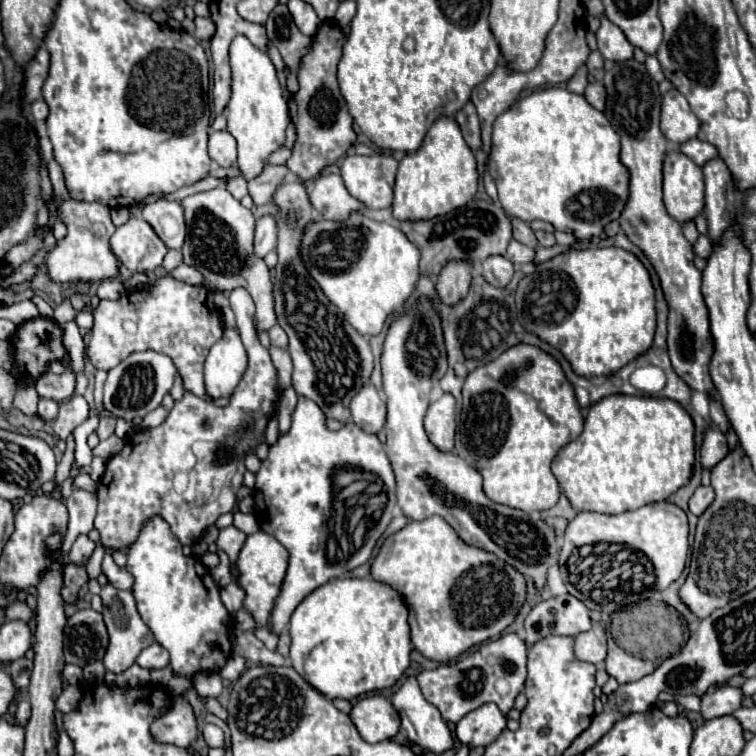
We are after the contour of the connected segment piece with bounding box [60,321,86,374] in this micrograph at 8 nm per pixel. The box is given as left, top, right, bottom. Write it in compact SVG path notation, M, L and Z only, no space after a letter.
M74 321L64 323L61 325L64 331L63 341L66 349L69 352L71 359L71 368L76 373L83 373L84 371L84 361L86 358L86 345L84 345L84 340L79 332L78 326Z

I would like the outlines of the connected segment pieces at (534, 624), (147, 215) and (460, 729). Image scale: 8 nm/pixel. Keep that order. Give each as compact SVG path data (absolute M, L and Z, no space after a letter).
M560 595L532 607L524 621L524 629L528 645L534 645L538 639L546 639L550 635L576 637L578 633L590 629L590 613L576 597Z
M156 201L152 205L146 205L142 217L152 225L152 229L170 249L182 247L186 237L186 225L184 211L178 201Z
M492 703L470 711L456 723L456 739L468 747L486 747L506 729L506 715Z

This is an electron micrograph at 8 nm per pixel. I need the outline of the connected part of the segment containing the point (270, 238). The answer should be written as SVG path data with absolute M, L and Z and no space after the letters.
M272 215L262 217L256 223L256 233L254 233L254 253L258 257L264 257L276 247L276 219Z

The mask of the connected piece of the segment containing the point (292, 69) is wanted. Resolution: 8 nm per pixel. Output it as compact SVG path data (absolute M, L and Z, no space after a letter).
M282 3L270 13L270 17L266 21L266 31L268 31L268 39L278 47L278 51L288 67L287 89L290 93L296 93L298 91L296 67L312 39L298 31L286 5L282 5Z

